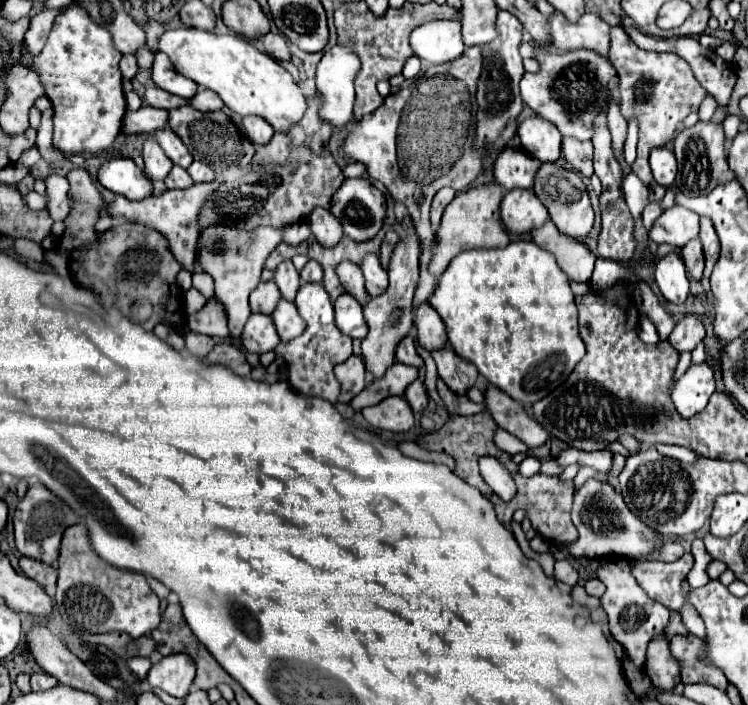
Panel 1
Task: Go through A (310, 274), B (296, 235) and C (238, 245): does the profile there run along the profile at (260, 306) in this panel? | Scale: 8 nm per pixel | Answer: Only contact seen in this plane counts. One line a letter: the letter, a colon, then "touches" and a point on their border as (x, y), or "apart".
A: apart
B: apart
C: touches (249, 296)

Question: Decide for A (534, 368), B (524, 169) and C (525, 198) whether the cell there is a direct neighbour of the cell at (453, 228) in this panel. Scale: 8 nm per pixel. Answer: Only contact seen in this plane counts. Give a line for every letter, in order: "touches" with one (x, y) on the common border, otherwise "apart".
A: touches (471, 248)
B: touches (499, 184)
C: touches (500, 214)

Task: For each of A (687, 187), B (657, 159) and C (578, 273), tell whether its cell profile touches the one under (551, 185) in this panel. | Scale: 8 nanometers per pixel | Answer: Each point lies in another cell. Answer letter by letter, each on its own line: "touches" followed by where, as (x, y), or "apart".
A: apart
B: apart
C: touches (564, 233)

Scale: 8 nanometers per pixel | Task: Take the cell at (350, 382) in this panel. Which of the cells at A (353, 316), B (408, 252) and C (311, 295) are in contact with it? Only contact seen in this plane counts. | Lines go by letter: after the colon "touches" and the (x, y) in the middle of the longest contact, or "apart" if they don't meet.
A: apart
B: touches (364, 364)
C: touches (336, 376)

